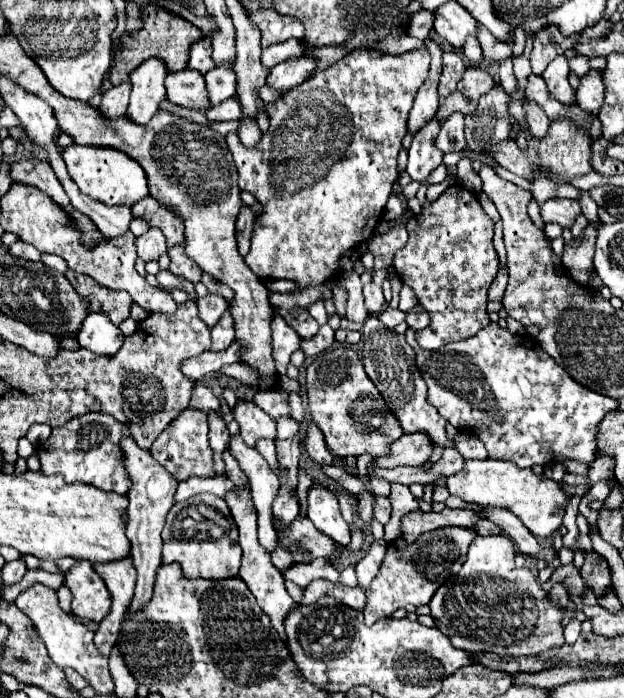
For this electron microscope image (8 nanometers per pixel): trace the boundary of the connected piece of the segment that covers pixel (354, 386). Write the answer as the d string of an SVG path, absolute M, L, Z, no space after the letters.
M335 342L335 346L311 360L305 370L305 390L309 414L335 456L391 456L391 444L405 434L401 422L365 374L357 352L345 344Z

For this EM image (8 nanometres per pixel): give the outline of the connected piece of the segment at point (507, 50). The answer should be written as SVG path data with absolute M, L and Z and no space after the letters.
M485 28L479 30L479 43L482 48L483 56L492 61L501 61L508 57L512 57L512 45L509 43L499 42L491 32L487 32Z

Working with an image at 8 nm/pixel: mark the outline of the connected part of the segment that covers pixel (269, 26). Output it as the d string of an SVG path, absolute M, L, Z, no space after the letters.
M259 10L249 18L261 30L261 48L285 42L289 38L303 38L303 24L289 16L281 16L275 10Z

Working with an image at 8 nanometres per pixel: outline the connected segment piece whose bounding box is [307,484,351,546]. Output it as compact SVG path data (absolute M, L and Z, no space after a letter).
M313 484L307 490L307 518L335 542L343 546L349 544L351 540L349 524L341 518L337 498L329 488L321 484Z

